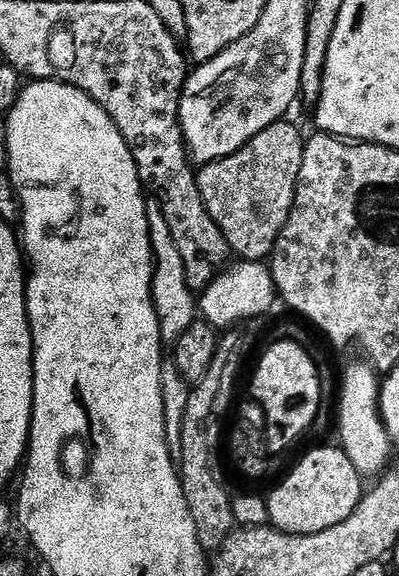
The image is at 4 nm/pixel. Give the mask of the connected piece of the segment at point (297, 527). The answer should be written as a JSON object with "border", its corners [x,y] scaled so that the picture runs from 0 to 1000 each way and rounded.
{"border":[[[784,780],[717,825],[714,837],[684,858],[672,858],[682,917],[749,927],[820,922],[820,915],[860,908],[900,880],[910,861],[905,840],[910,830],[880,797],[870,797],[862,780]]]}

